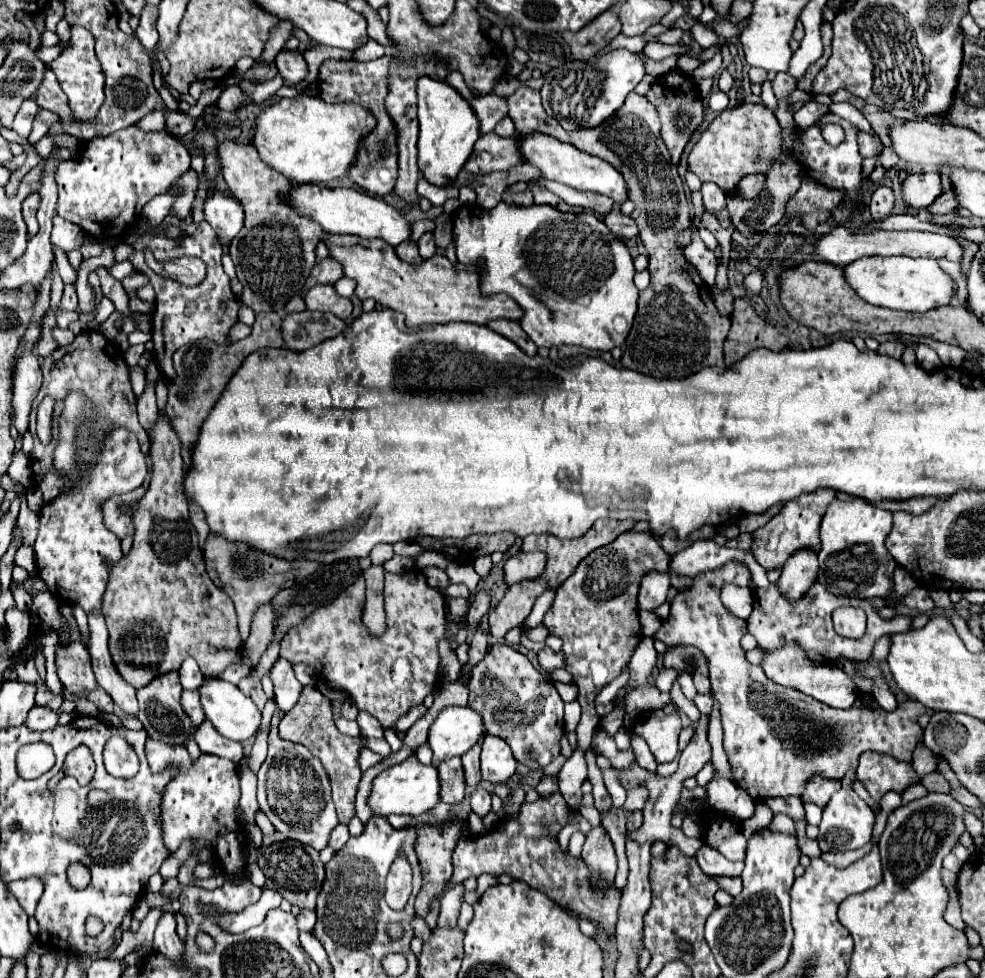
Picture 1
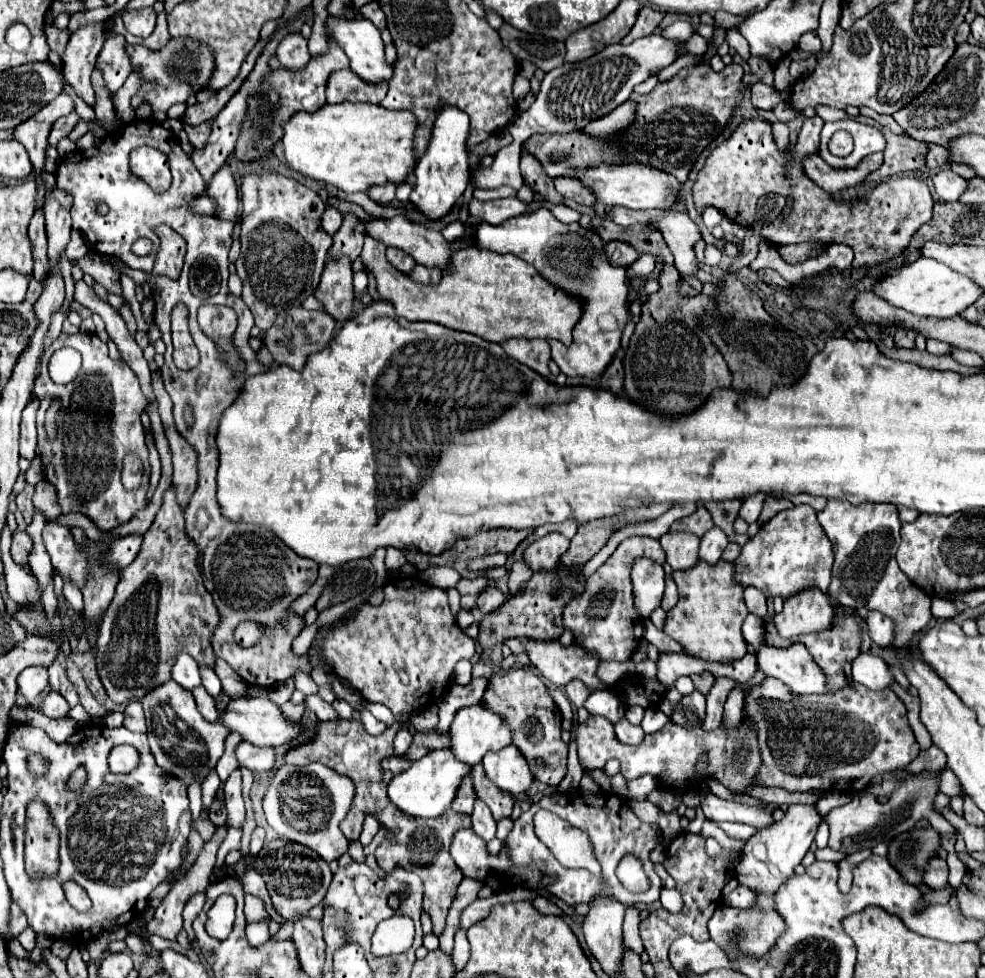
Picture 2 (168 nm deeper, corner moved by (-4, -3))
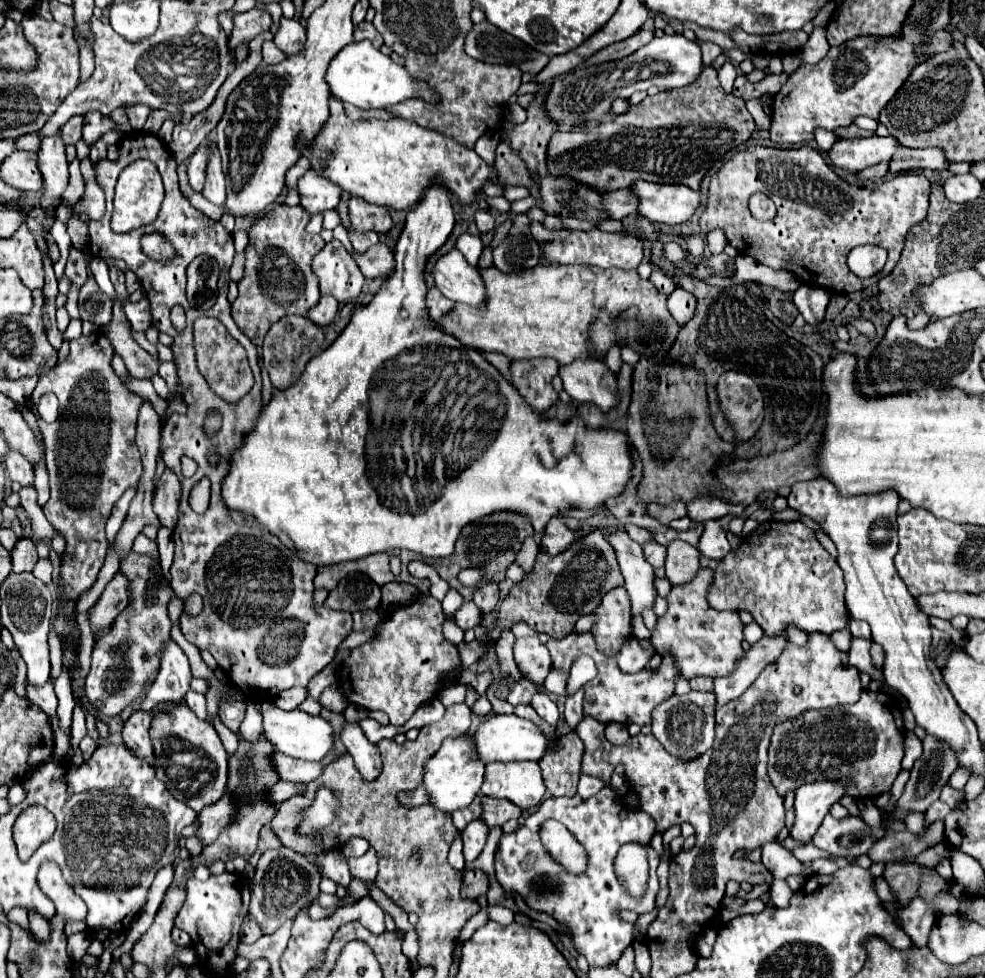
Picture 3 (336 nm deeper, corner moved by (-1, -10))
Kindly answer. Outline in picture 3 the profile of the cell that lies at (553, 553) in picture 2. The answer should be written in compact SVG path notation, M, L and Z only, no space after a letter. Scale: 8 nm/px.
M557 516L555 520L549 520L549 526L545 528L541 548L547 554L559 554L563 552L575 538L575 532L567 526L567 520L563 516Z

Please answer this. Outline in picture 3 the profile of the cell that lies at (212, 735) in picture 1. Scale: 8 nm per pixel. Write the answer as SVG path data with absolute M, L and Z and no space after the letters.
M275 754L273 756L275 768L281 776L281 780L291 780L291 782L303 782L309 784L323 772L321 762L305 762L305 760L295 760L285 754Z

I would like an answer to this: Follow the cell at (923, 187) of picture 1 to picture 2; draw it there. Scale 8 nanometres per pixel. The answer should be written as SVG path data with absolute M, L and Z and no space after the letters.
M950 169L936 173L932 177L932 183L934 183L934 193L938 201L958 201L958 197L966 189L966 179L952 173Z

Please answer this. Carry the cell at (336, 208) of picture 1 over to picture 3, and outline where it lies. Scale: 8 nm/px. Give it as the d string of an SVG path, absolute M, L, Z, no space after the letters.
M451 250L437 260L433 278L441 294L445 294L453 302L479 308L487 300L485 284L479 270L473 268L459 250Z

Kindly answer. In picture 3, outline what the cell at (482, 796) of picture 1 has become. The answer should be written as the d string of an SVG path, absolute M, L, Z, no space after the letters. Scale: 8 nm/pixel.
M473 820L473 822L467 824L467 828L461 832L465 862L473 862L473 860L481 854L483 846L485 846L485 840L487 840L487 832L489 832L489 828L485 826L483 820Z

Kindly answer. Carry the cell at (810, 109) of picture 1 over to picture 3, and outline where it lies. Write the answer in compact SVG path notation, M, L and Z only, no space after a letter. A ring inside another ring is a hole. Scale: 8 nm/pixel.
M753 144L747 150L737 152L711 178L709 200L707 200L699 226L703 234L715 228L723 230L727 242L741 256L749 256L755 262L769 266L773 270L787 270L795 274L797 280L803 284L813 284L833 294L851 294L851 292L859 292L859 290L865 290L877 284L879 278L887 276L895 268L895 264L901 258L901 250L905 246L905 234L909 232L911 226L925 220L925 214L929 208L929 186L931 184L925 178L925 174L915 174L915 172L899 174L893 180L887 180L881 184L857 186L857 184L849 184L843 178L839 178L815 148L801 146L797 150L779 150L779 148L765 148L765 146ZM755 192L763 192L775 202L777 216L771 222L757 222L751 216L749 198ZM859 244L875 244L887 250L889 258L887 258L885 268L879 274L871 278L857 278L849 270L847 254Z

